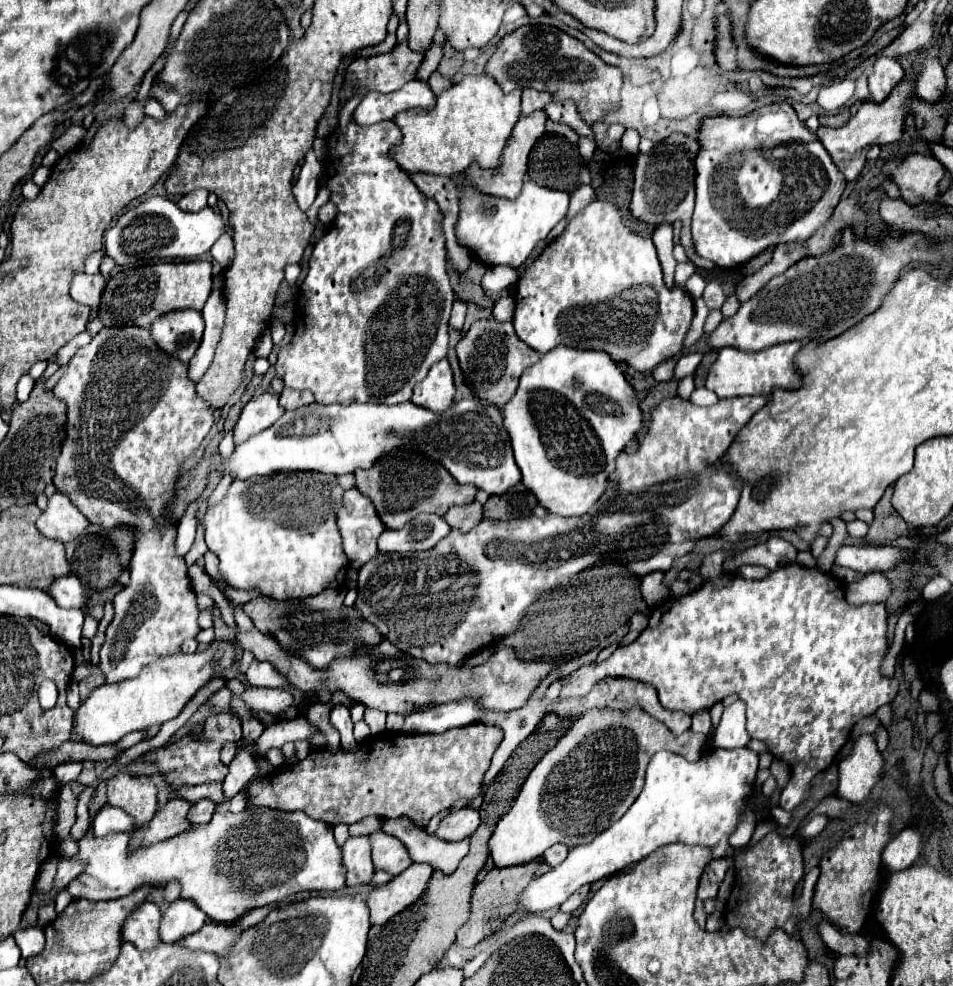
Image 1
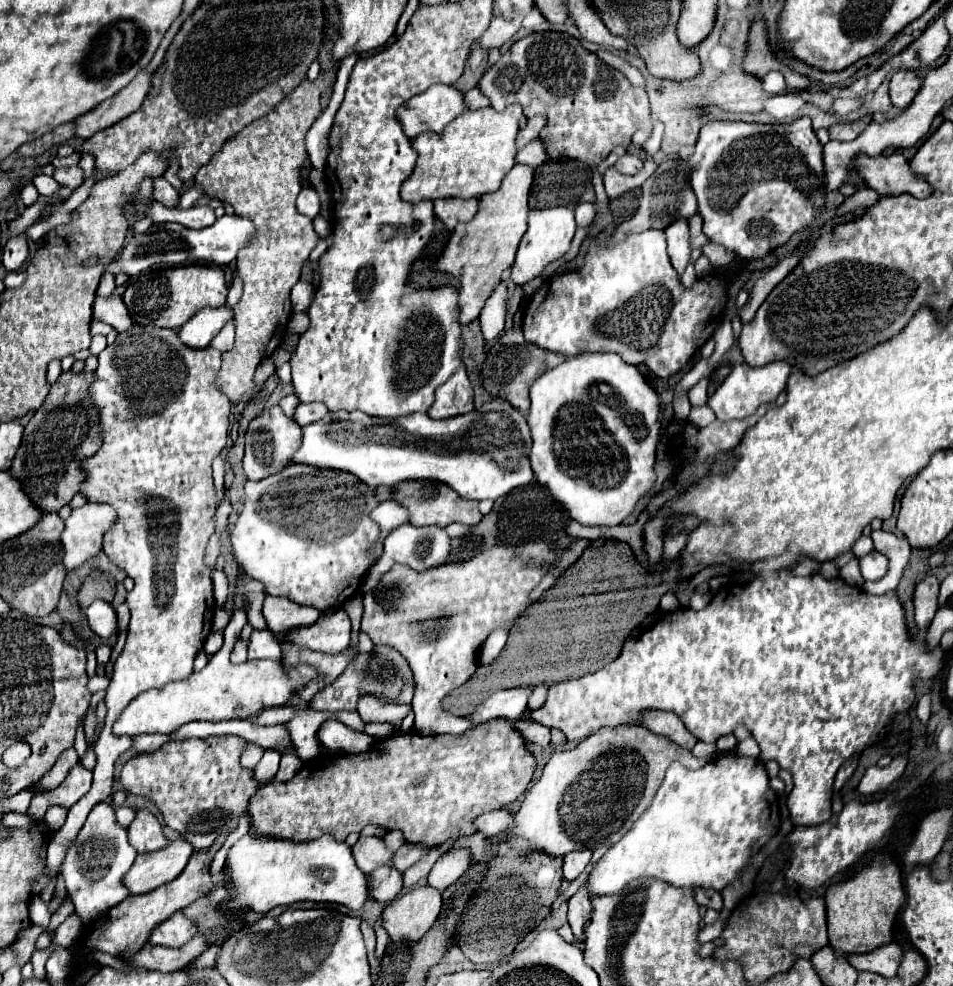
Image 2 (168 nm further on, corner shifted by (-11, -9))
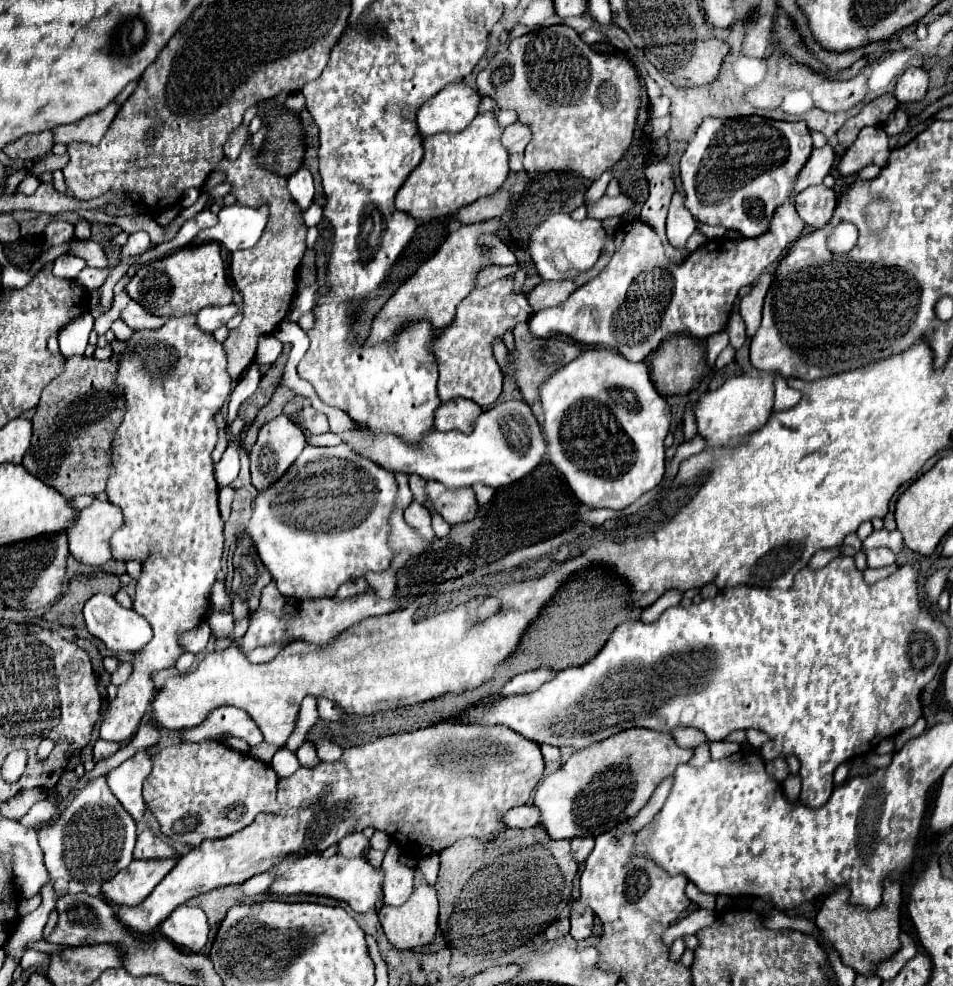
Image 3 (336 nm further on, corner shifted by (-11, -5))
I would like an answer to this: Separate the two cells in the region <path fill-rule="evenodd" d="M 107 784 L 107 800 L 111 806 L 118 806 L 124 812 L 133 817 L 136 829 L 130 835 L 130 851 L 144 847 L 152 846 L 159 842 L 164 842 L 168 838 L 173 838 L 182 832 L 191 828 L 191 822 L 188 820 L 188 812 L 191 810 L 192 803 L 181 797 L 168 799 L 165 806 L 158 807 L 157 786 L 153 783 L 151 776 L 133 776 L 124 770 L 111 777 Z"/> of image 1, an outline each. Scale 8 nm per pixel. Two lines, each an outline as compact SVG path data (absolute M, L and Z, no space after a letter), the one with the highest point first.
M124 770L107 784L107 800L133 817L136 828L147 825L158 810L157 786L151 776L133 776Z
M181 797L168 799L165 806L158 807L157 812L149 823L142 828L136 828L130 835L130 851L152 846L159 842L164 842L168 838L173 838L191 828L188 820L188 812L192 803Z

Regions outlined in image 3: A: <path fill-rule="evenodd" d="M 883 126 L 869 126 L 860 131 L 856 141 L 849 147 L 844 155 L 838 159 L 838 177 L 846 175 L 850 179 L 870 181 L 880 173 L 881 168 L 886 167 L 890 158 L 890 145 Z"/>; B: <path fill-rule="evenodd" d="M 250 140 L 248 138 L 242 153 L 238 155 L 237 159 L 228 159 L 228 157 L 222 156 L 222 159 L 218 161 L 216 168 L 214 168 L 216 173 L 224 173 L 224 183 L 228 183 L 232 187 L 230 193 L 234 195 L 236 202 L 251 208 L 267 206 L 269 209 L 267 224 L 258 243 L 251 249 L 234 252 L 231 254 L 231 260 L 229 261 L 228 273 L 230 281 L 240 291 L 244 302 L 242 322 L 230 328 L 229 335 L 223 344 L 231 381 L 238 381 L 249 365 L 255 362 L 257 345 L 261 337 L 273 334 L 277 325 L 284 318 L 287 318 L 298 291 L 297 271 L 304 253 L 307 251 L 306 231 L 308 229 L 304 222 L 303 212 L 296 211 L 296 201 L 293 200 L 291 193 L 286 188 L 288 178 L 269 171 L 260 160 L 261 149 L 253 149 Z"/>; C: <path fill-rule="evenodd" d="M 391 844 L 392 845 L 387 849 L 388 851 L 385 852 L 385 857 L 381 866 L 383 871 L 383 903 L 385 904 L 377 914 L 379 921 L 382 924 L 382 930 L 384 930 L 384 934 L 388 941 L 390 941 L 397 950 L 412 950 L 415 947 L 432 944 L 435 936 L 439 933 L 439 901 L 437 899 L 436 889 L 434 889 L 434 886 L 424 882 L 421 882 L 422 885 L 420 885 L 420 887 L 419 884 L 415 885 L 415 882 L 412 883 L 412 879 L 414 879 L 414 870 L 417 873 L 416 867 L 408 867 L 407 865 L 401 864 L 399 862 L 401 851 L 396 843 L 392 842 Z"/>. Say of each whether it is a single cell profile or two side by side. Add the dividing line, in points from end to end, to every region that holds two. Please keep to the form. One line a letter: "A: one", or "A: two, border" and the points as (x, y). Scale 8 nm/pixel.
A: two, border (881, 167), (873, 163), (868, 164), (860, 168), (853, 178)
B: one
C: two, border (415, 885), (411, 895), (401, 904), (384, 904)

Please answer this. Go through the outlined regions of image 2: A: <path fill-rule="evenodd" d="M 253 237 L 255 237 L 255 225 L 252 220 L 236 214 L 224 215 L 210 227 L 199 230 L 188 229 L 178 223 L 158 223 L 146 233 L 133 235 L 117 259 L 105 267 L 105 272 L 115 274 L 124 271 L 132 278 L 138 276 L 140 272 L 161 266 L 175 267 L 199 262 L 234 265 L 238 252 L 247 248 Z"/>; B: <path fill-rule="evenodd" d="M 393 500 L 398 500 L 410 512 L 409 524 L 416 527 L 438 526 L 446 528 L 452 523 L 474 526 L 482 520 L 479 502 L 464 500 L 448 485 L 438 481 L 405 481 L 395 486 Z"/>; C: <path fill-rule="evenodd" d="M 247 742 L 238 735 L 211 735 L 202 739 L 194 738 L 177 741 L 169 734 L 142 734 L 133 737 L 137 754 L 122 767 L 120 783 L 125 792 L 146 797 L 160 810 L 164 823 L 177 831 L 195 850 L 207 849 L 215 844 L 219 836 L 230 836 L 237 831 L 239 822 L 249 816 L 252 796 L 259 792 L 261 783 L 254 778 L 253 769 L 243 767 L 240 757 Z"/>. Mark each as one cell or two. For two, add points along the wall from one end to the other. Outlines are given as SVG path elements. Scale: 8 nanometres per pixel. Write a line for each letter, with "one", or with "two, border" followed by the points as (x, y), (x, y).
A: one
B: one
C: two, border (174, 739), (150, 752), (137, 754)

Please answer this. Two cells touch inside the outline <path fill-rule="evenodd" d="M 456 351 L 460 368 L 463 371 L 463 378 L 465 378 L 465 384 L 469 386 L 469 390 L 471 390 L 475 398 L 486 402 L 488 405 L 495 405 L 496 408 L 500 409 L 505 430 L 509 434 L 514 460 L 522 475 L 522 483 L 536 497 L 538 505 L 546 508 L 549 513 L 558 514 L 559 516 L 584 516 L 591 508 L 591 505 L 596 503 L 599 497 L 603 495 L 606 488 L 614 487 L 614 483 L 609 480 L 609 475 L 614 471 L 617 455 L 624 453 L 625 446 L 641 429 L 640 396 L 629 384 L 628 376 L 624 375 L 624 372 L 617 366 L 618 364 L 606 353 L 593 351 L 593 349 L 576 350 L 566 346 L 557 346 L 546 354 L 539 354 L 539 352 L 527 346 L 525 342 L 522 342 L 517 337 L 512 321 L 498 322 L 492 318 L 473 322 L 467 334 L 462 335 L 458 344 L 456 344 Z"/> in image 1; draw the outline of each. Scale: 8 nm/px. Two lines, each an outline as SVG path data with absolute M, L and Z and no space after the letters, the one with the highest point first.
M492 318L473 322L467 334L462 335L458 344L456 344L456 351L460 368L463 371L463 378L465 378L465 384L469 386L469 390L476 399L480 399L480 401L486 402L488 405L495 405L499 409L511 400L517 390L518 380L523 371L536 364L542 355L517 337L512 321L498 322Z
M557 346L523 371L511 400L500 409L522 483L549 513L584 516L606 488L614 487L609 475L617 455L624 453L625 446L641 429L640 396L617 365L604 352Z

